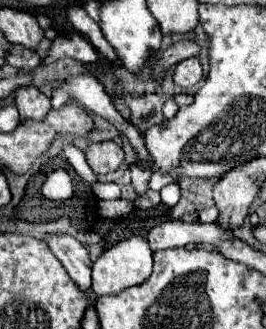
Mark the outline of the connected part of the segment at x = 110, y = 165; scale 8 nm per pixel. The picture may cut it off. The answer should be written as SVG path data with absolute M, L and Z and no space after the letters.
M105 140L105 142L91 144L85 152L87 156L87 164L91 166L91 170L97 176L103 174L111 174L119 168L121 160L123 160L123 148L119 144L115 144L113 140Z

